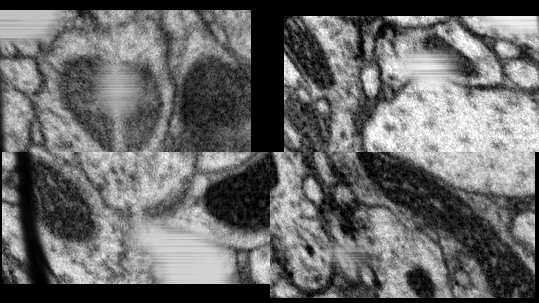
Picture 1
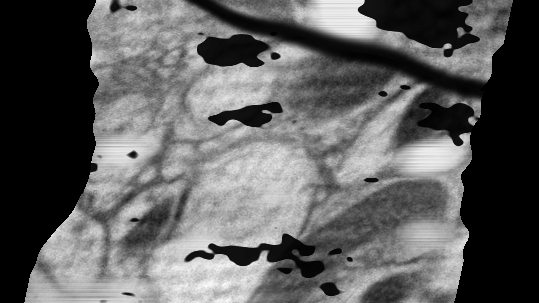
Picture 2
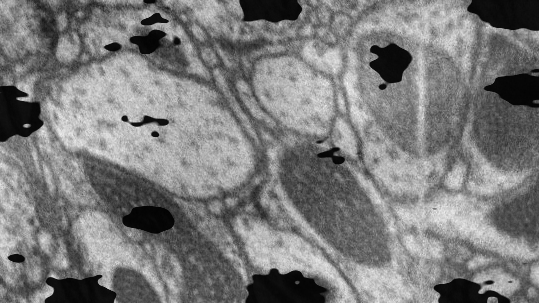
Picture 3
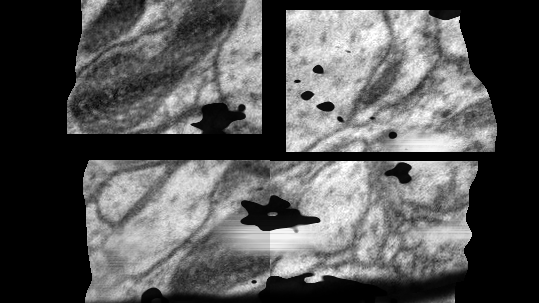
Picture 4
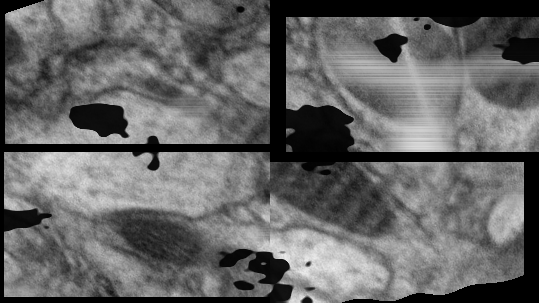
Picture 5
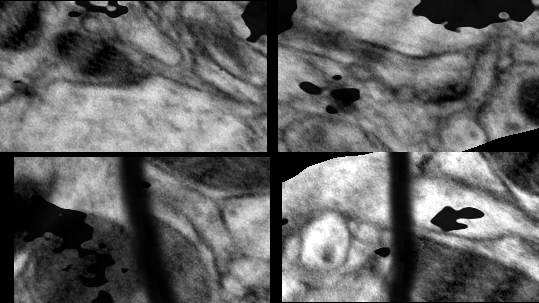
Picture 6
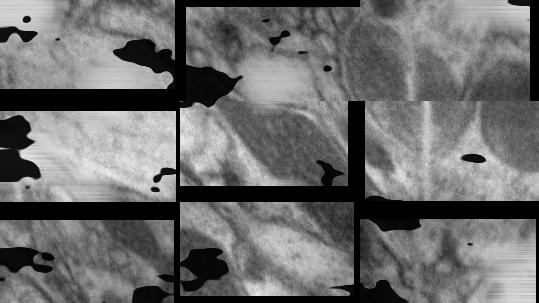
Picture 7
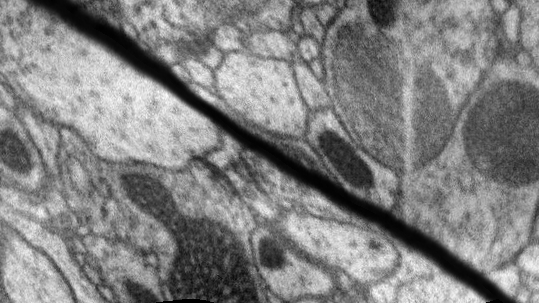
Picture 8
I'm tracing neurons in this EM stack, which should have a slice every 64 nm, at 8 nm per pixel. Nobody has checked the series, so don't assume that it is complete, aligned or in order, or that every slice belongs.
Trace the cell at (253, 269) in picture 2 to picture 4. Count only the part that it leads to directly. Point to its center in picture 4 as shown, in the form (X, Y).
(328, 31)

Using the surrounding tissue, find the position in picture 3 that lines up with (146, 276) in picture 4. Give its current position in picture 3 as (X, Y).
(361, 290)

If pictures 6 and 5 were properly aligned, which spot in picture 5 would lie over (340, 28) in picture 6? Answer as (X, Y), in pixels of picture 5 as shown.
(188, 119)

